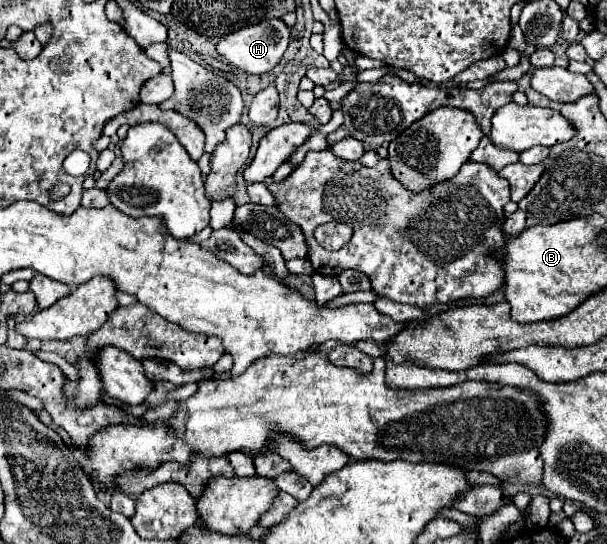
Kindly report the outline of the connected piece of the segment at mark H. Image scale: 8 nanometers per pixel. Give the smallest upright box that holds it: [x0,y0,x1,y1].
[217,19,291,75]

